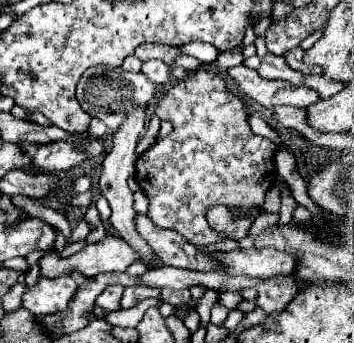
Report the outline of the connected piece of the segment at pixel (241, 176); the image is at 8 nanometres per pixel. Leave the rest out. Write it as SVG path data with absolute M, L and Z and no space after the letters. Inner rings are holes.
M198 70L194 74L188 74L186 80L180 80L160 98L156 114L158 118L168 120L174 126L174 132L164 140L158 140L136 160L136 182L150 200L148 216L160 228L172 228L198 246L222 242L226 234L210 228L206 220L208 208L218 204L236 210L260 208L266 192L276 182L276 166L274 166L276 144L262 136L256 136L250 130L248 124L250 114L246 112L246 104L238 96L228 92L224 80L218 78L214 72Z

